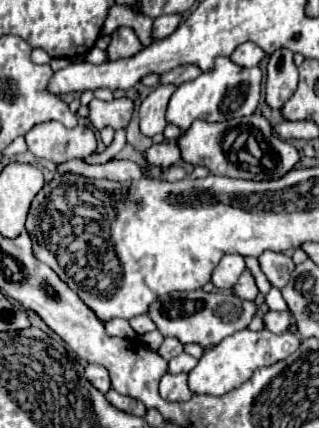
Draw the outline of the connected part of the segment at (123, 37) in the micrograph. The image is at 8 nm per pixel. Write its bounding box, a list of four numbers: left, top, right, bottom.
[108,27,144,61]

